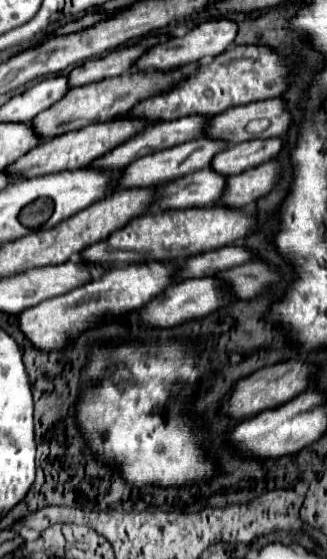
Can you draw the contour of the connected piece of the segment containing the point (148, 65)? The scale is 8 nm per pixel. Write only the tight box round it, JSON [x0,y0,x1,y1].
[136,18,238,70]

